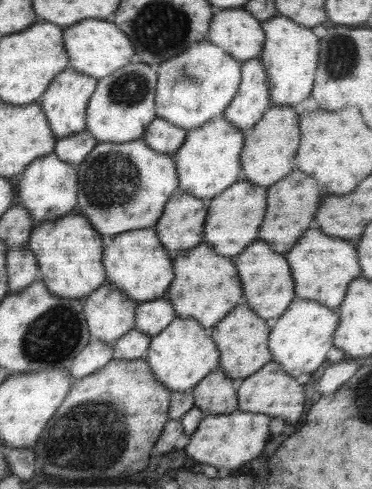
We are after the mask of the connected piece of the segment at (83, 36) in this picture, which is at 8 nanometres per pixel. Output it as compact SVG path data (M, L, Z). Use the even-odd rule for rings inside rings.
M84 19L64 29L63 41L66 55L69 56L67 70L75 70L80 74L95 79L103 79L121 67L125 67L135 55L133 42L110 19Z

